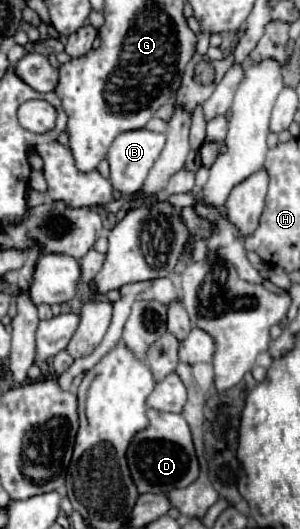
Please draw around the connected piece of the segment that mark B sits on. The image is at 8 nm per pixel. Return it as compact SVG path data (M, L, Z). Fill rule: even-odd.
M134 129L134 131L124 131L120 133L110 151L108 151L108 163L110 163L110 181L116 193L124 193L124 195L132 195L138 189L142 189L144 179L148 177L148 171L152 169L152 165L156 163L162 147L166 143L166 135L162 133L152 133L148 129Z

